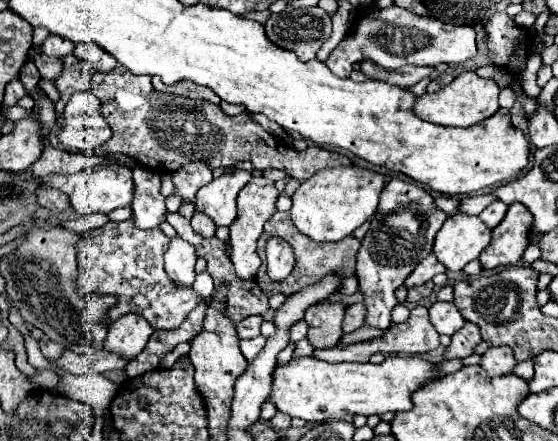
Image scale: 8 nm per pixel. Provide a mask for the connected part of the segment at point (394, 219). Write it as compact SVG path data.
M392 179L380 195L380 205L372 217L370 229L362 239L362 247L356 255L356 277L360 291L364 293L364 303L368 307L366 325L386 329L392 319L390 313L398 305L396 289L406 281L414 267L432 253L434 237L446 221L446 213L434 205L434 199L420 187Z

